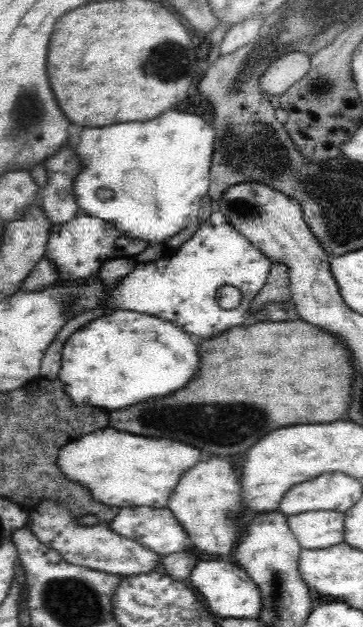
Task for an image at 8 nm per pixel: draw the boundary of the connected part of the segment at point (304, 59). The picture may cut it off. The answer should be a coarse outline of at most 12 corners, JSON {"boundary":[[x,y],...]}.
{"boundary":[[305,52],[275,60],[259,76],[267,96],[283,96],[311,68]]}

